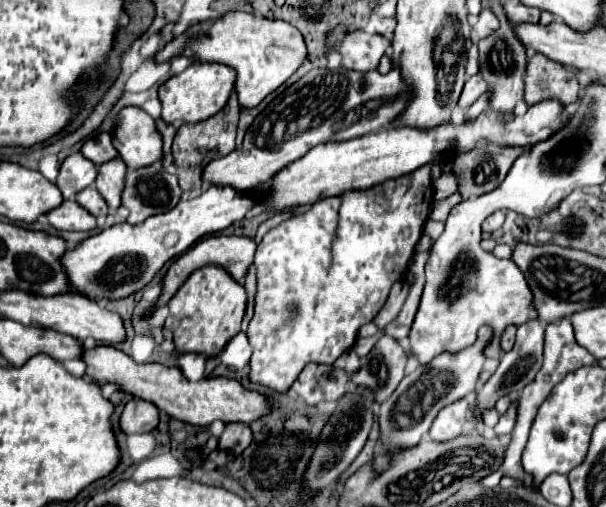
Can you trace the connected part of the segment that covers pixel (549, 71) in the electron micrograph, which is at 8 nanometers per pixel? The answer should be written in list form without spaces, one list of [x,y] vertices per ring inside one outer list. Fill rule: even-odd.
[[[535,54],[527,64],[525,74],[525,102],[533,106],[543,100],[559,100],[563,108],[577,102],[577,80],[575,72],[567,70],[563,64]]]

